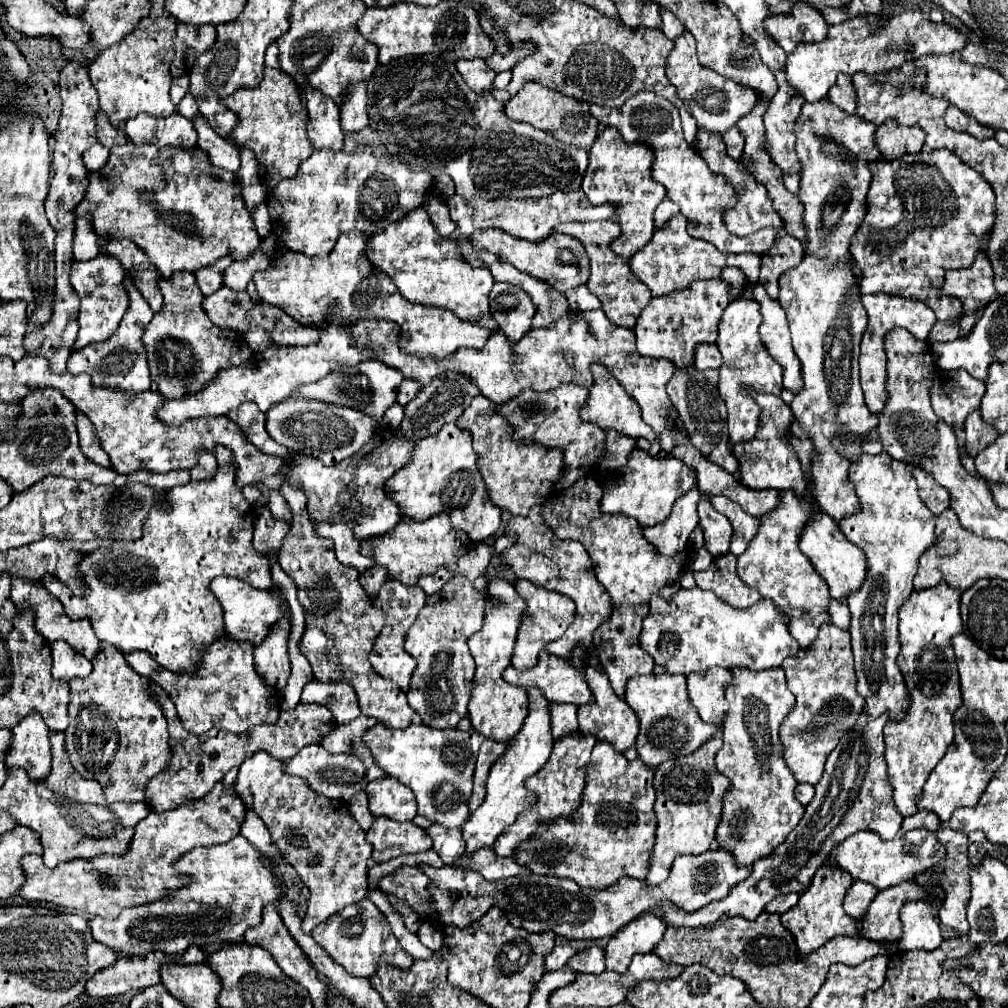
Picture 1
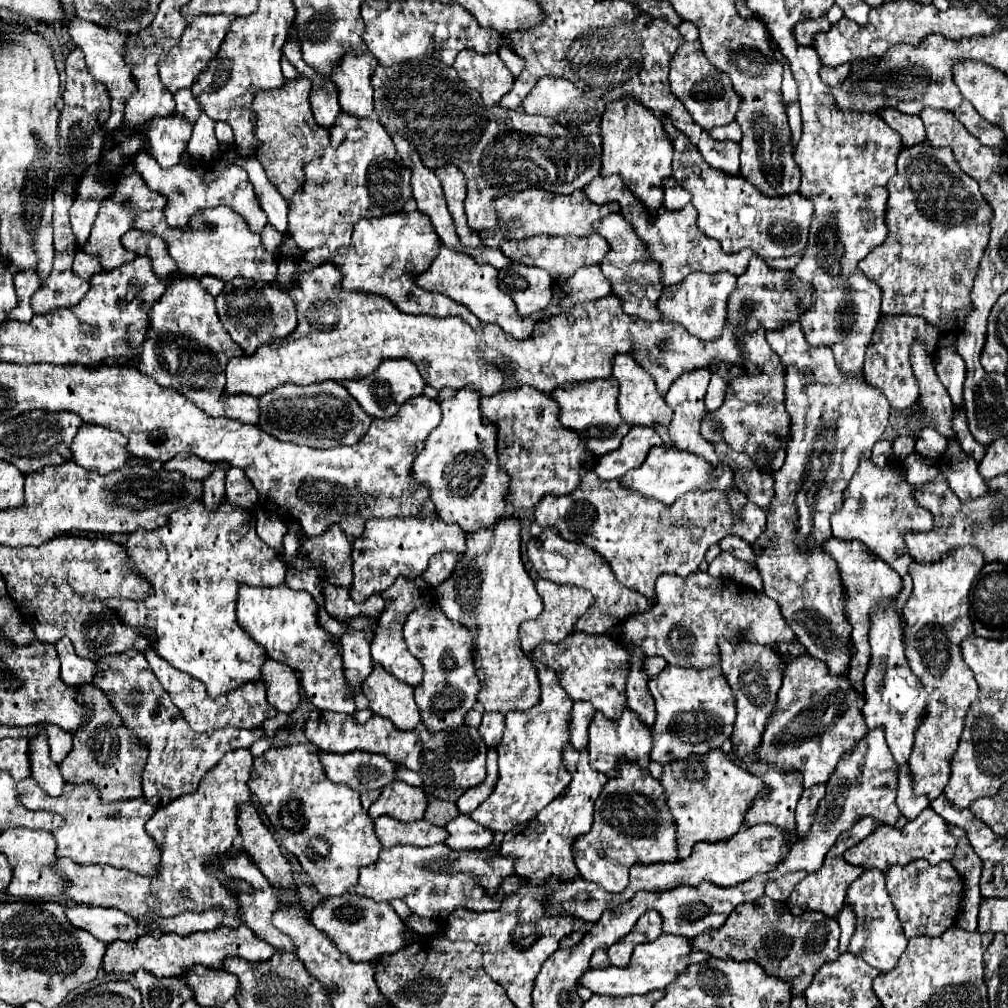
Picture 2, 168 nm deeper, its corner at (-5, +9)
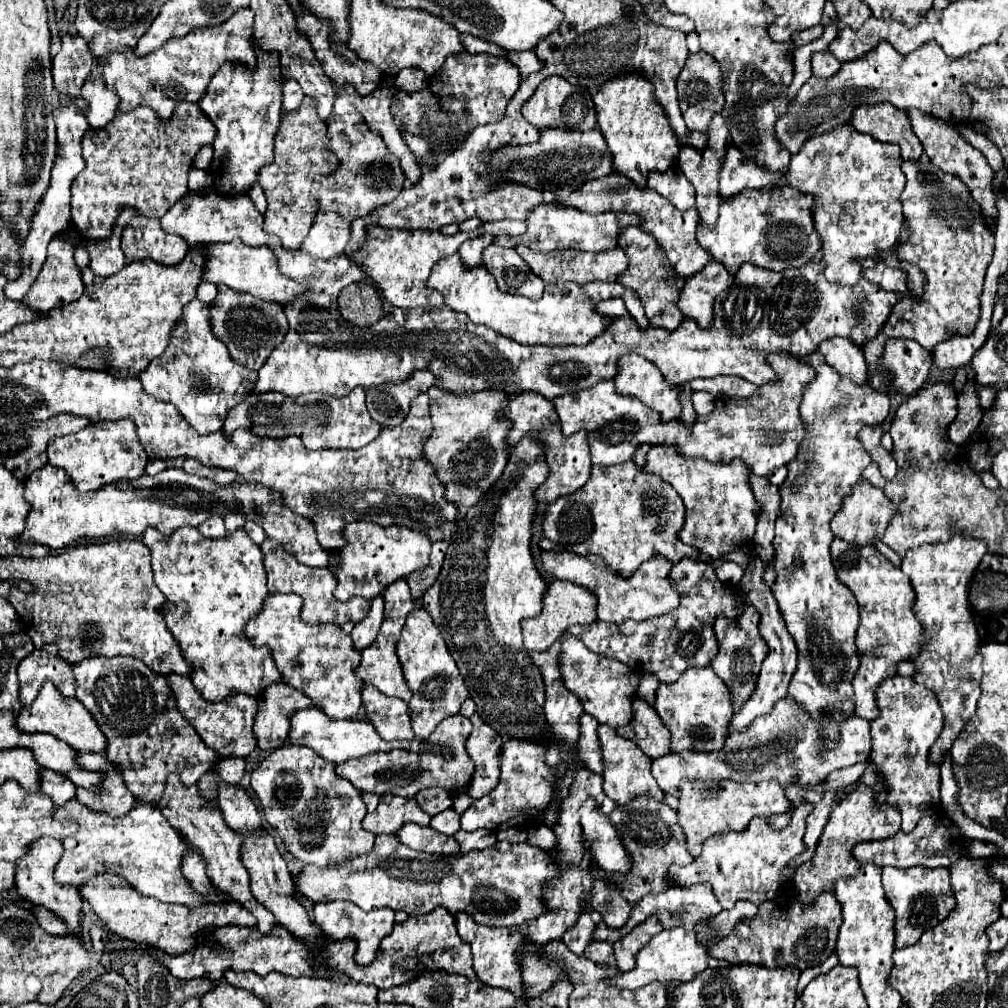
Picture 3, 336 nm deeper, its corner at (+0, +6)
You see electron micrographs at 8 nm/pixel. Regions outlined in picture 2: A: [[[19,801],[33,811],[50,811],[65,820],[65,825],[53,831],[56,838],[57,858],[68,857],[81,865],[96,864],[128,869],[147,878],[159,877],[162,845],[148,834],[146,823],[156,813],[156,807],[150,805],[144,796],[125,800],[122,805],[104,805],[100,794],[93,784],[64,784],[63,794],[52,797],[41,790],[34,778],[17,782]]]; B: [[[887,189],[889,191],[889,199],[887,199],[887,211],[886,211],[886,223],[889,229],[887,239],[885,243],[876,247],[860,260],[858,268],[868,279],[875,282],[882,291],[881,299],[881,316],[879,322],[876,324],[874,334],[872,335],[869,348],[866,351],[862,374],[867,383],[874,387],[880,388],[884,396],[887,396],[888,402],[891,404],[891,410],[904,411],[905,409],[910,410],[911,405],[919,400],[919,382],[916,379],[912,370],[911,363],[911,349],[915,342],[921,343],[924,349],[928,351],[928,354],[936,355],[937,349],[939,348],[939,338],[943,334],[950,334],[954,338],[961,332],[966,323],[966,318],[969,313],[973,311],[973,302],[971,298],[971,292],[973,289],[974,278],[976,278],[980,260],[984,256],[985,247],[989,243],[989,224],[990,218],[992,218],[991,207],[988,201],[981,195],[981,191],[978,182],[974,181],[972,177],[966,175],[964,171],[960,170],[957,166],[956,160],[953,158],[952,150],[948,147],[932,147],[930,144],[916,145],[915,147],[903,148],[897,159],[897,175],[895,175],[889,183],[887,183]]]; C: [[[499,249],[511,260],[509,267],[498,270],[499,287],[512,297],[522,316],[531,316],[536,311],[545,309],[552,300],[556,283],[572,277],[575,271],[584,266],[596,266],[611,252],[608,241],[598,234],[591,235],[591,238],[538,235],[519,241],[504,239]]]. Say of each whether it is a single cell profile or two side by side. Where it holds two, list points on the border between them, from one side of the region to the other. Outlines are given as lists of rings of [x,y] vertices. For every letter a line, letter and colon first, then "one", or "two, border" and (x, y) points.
A: one
B: two, border (881, 316), (895, 314), (916, 315), (933, 325), (941, 334)
C: two, border (511, 262), (522, 262), (543, 268), (555, 283)

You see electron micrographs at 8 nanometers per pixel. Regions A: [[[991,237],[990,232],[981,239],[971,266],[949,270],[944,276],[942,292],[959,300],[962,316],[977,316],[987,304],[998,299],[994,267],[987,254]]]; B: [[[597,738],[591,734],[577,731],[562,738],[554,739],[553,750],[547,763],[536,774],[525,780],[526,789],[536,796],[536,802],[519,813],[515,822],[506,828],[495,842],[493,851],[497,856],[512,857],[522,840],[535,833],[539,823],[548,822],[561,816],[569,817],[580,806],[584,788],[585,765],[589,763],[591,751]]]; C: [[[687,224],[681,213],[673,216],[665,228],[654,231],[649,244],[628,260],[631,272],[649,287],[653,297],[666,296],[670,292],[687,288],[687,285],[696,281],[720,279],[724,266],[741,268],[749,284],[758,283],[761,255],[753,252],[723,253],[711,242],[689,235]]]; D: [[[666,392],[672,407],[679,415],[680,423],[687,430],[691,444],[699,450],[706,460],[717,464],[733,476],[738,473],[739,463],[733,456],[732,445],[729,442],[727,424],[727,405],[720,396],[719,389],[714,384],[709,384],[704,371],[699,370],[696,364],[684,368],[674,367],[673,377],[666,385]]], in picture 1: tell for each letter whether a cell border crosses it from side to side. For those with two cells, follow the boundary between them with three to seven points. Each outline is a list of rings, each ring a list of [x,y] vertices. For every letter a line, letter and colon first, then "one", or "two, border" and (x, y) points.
A: one
B: one
C: one
D: one

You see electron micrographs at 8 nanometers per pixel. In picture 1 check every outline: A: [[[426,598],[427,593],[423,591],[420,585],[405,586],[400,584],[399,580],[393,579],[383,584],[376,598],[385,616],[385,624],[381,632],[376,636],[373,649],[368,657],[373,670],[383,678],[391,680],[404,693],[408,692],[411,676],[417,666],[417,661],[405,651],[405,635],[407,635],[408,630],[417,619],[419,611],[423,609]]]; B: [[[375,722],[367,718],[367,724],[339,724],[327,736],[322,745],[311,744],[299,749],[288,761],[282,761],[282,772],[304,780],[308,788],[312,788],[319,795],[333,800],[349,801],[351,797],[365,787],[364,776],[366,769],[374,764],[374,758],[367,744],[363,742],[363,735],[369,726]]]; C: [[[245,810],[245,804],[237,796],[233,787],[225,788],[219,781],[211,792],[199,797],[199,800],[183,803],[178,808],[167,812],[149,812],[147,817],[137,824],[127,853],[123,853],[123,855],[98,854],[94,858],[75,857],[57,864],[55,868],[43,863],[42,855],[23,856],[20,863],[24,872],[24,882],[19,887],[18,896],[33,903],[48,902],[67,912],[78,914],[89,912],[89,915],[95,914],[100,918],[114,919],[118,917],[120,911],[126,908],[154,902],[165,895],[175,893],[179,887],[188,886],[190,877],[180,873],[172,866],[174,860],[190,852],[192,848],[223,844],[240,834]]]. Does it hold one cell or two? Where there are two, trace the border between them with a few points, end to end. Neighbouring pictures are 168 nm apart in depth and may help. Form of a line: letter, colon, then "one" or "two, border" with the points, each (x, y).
A: one
B: two, border (322, 744), (328, 751), (346, 752), (355, 755), (367, 767)
C: one

